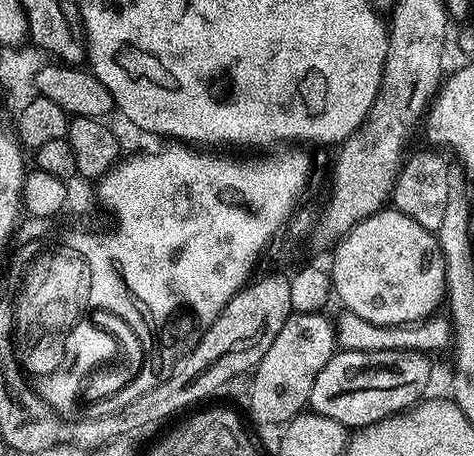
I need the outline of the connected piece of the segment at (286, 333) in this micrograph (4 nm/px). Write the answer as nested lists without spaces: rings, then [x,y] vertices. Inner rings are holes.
[[[323,312],[292,313],[285,320],[281,332],[274,337],[273,344],[269,345],[269,350],[250,375],[253,421],[279,428],[308,409],[317,372],[321,372],[321,368],[325,368],[325,364],[329,364],[329,360],[337,353],[333,322],[325,315]]]

